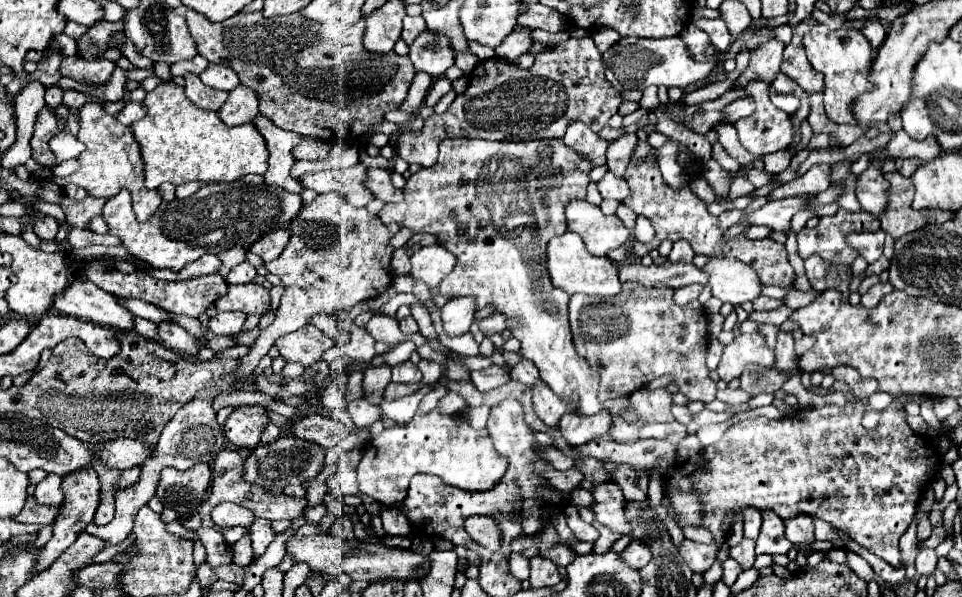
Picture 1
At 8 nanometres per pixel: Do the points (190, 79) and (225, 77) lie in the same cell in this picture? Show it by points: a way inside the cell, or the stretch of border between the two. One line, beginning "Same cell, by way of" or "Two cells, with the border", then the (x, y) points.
Two cells, with the border (199, 75), (199, 78), (201, 79), (201, 82), (203, 82), (203, 84), (206, 84), (211, 88), (216, 88), (219, 90), (229, 92)

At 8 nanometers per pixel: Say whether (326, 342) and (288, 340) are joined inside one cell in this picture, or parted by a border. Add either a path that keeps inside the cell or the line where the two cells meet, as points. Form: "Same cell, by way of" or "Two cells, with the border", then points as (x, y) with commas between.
Same cell, by way of (308, 341)

